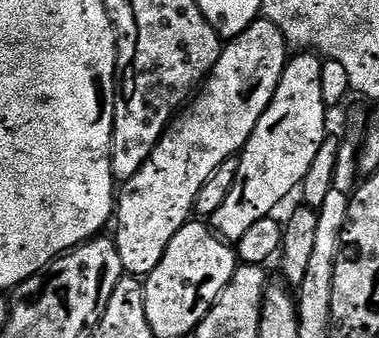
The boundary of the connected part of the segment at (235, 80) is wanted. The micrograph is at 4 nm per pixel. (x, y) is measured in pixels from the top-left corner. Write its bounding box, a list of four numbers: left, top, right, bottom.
[115,18,287,278]

